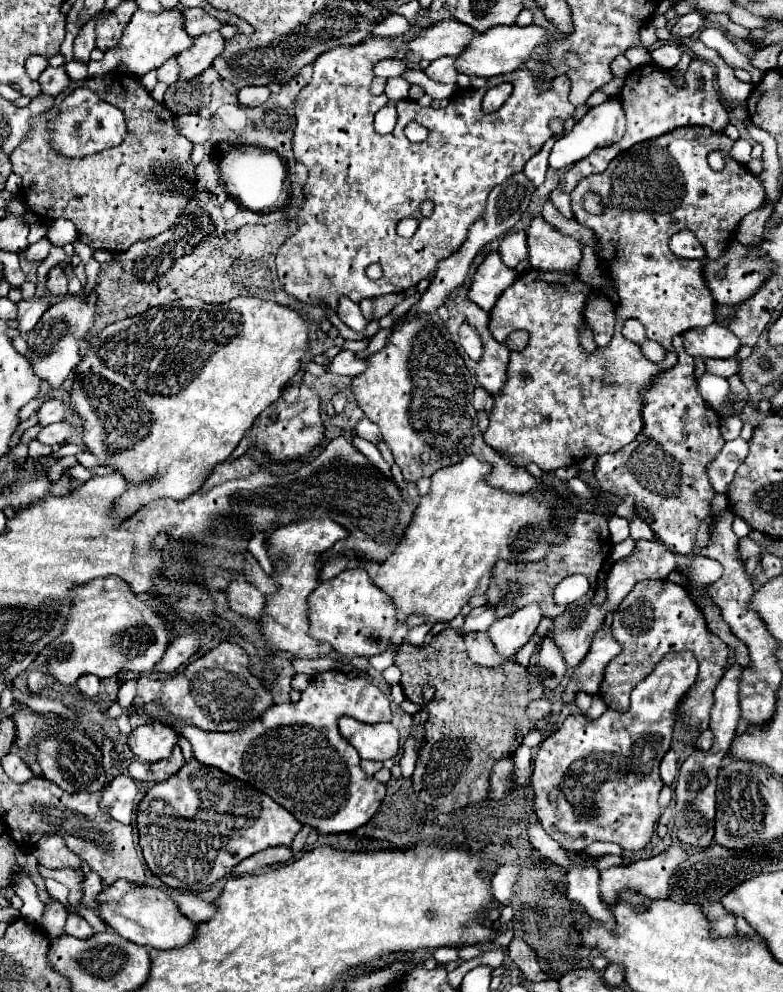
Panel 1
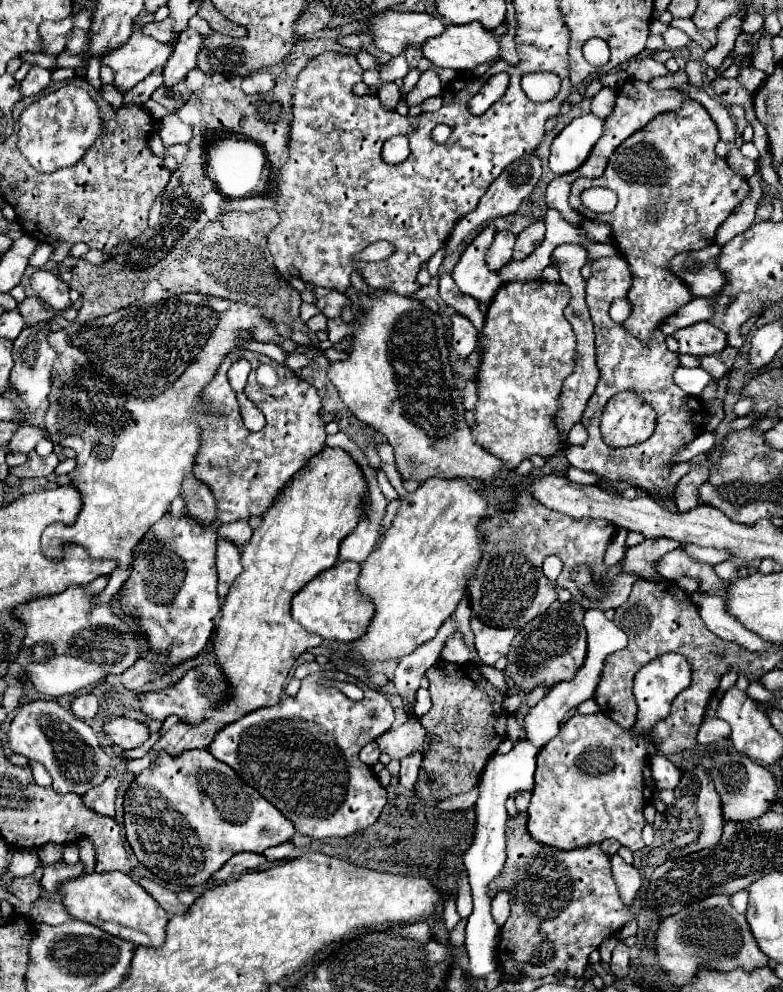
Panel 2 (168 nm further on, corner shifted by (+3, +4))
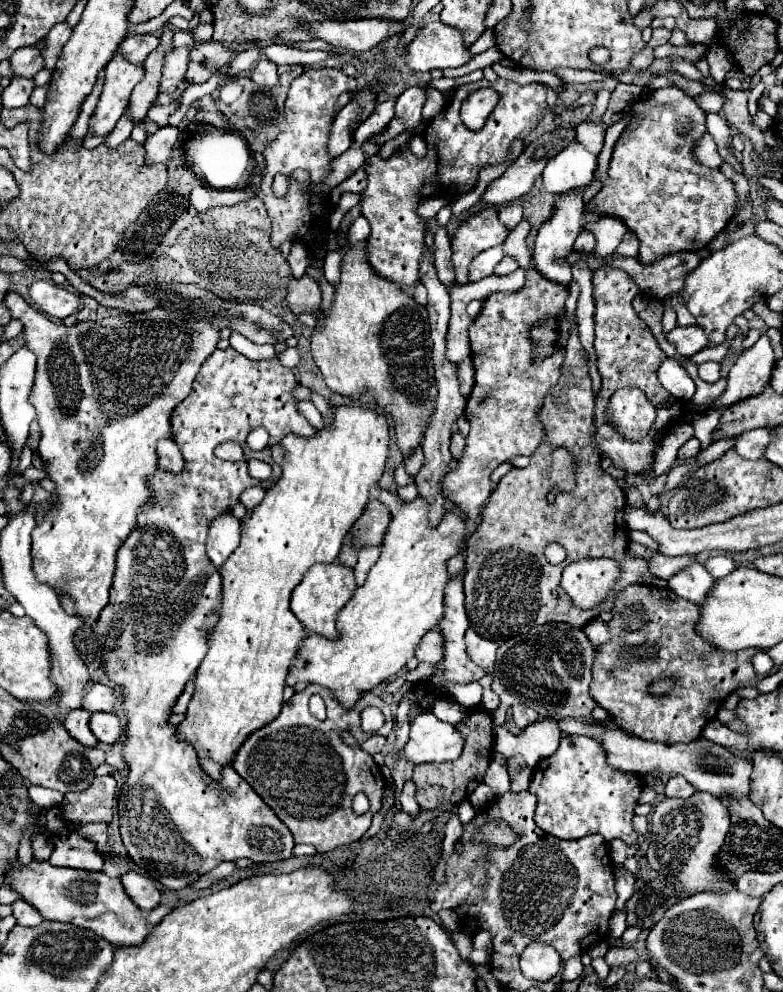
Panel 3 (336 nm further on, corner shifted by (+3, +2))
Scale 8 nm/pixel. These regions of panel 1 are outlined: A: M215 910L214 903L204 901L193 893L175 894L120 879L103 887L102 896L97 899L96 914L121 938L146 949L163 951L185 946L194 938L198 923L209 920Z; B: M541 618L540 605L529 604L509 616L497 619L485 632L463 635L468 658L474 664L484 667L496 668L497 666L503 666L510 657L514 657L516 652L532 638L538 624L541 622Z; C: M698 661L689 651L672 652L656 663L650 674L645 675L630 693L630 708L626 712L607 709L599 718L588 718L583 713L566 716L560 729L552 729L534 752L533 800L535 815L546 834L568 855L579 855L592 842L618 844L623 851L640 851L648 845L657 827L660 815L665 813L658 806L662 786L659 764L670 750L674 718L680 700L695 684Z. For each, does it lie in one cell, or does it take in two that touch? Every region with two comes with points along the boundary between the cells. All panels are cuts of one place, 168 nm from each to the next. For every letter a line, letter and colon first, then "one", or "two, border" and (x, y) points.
A: two, border (170, 892), (169, 897), (177, 909), (197, 924)
B: two, border (485, 631), (494, 650), (500, 656), (507, 659)
C: one

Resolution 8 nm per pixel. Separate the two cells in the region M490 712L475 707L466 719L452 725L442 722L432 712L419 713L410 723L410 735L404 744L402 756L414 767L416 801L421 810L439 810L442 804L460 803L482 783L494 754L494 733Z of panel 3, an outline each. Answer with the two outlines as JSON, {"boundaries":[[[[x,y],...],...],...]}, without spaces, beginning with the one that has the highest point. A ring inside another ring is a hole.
{"boundaries":[[[[475,707],[468,711],[466,719],[457,724],[464,736],[464,747],[461,756],[455,761],[416,765],[412,775],[415,783],[416,801],[421,810],[439,810],[442,804],[460,803],[470,792],[482,783],[491,757],[494,754],[494,733],[490,712]]],[[[427,711],[412,719],[402,756],[415,766],[455,761],[461,756],[463,747],[464,736],[456,725],[442,722]]]]}

